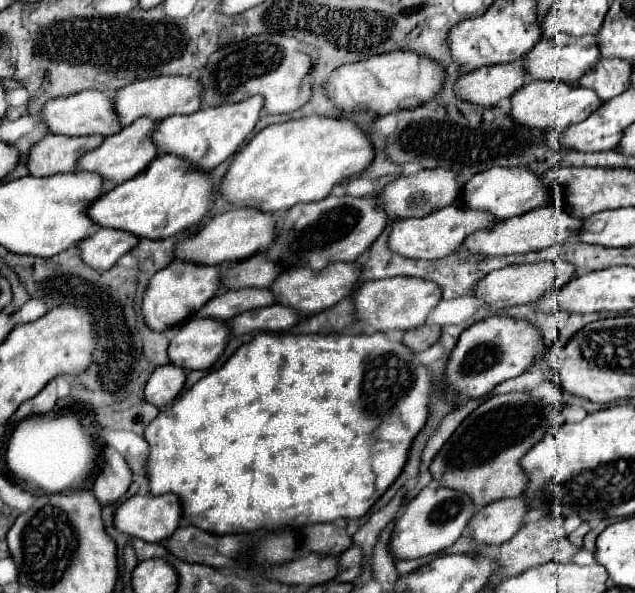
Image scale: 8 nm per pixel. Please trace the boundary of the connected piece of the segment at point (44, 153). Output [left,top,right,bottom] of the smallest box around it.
[28,134,104,176]

